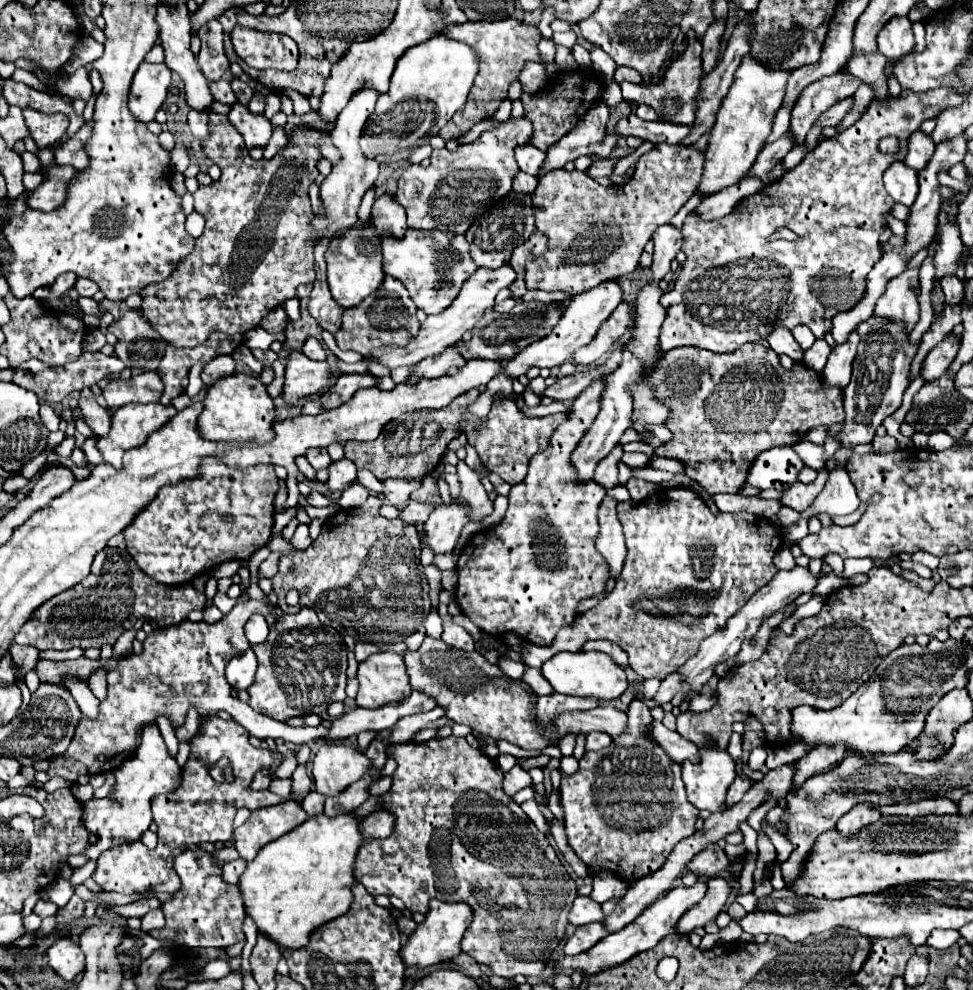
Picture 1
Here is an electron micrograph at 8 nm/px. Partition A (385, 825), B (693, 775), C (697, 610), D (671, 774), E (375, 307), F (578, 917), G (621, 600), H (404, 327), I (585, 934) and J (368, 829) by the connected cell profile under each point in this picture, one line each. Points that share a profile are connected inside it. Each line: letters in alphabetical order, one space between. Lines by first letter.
A J
B
C G
D
E H
F
I

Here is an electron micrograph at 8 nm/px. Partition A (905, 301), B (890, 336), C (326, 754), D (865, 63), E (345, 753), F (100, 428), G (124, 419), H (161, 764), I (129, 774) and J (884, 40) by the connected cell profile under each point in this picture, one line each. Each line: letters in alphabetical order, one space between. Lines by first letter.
A
B
C E
D
F
G
H I
J

